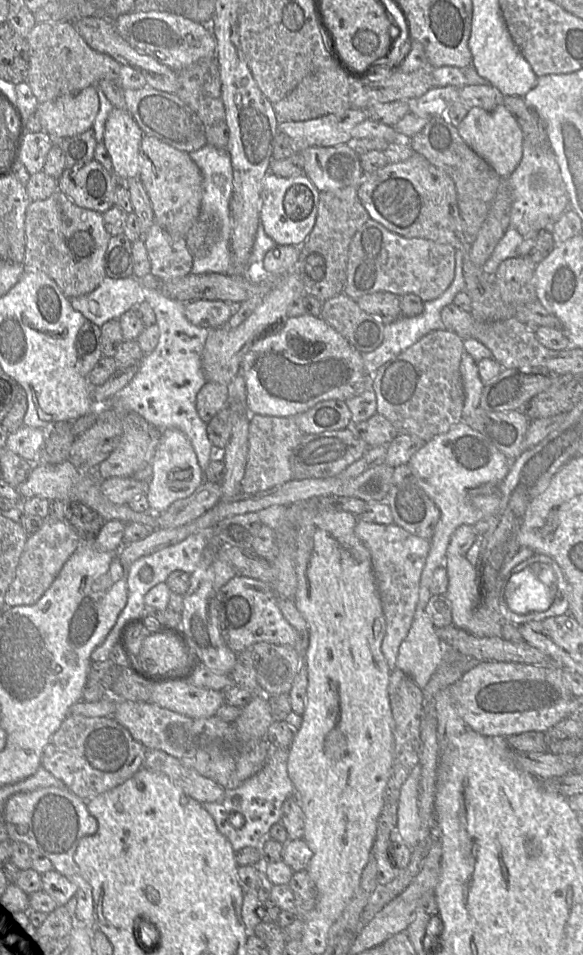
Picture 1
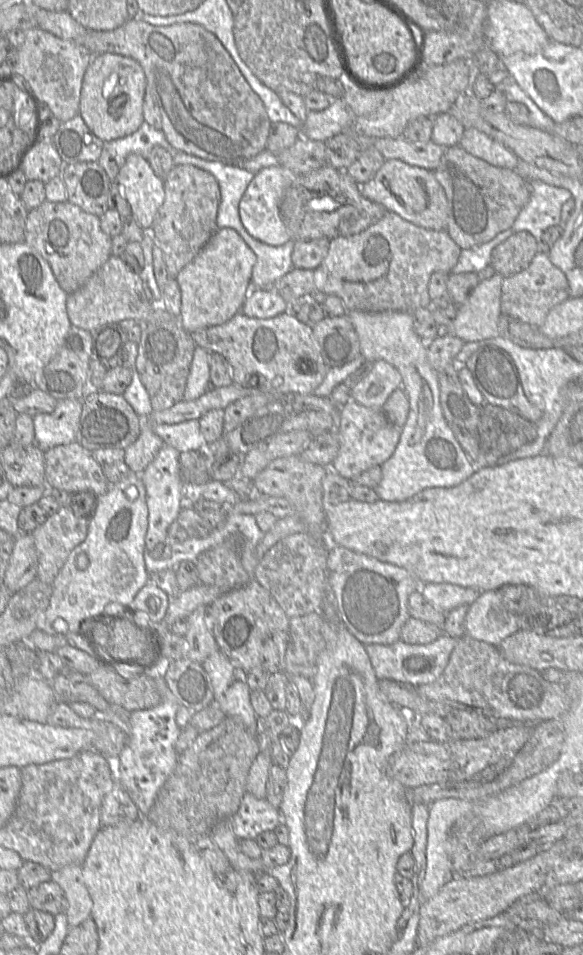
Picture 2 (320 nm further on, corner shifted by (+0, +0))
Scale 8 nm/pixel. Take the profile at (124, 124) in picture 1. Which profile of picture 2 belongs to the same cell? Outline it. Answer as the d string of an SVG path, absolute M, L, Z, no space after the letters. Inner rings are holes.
M138 154L127 156L115 181L131 208L131 214L144 231L151 233L155 216L165 198L164 181Z

